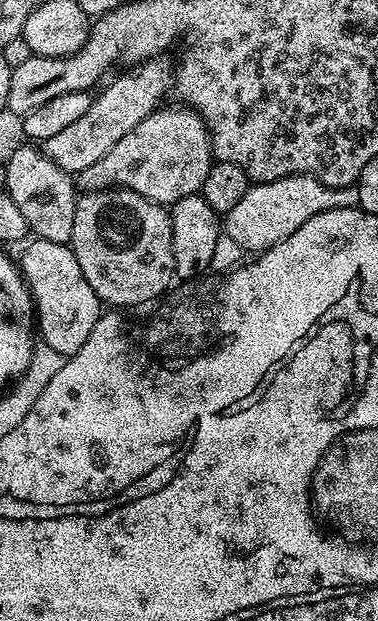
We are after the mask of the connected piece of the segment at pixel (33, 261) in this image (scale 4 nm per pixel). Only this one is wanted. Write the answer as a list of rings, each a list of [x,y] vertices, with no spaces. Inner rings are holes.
[[[33,238],[32,243],[24,247],[18,258],[18,270],[32,297],[34,323],[43,346],[54,349],[62,356],[78,353],[82,345],[86,345],[86,337],[90,337],[90,329],[100,320],[102,304],[100,298],[90,289],[90,281],[82,273],[82,265],[78,265],[78,257],[74,257],[71,246],[66,243],[55,243],[45,239]]]

